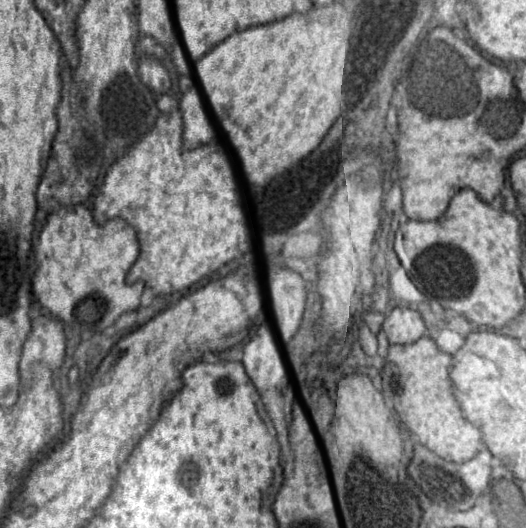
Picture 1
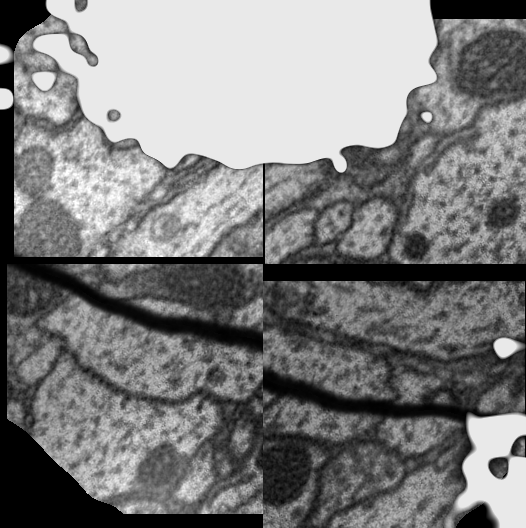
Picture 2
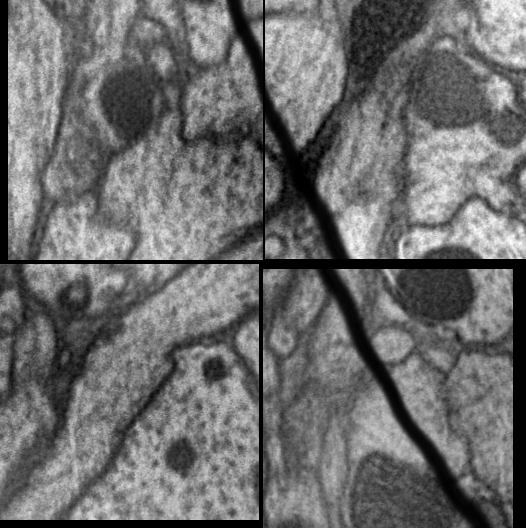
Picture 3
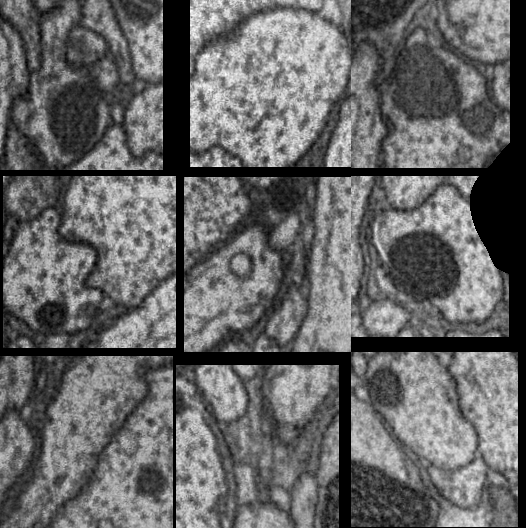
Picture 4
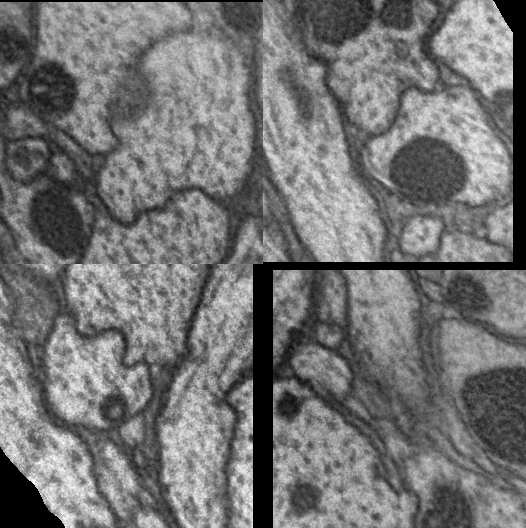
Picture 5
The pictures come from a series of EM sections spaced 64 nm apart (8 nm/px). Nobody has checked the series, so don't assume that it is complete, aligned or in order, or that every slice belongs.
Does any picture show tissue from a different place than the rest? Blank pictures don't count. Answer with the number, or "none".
none

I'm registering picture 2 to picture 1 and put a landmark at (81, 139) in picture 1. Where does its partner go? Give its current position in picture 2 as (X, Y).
(326, 489)

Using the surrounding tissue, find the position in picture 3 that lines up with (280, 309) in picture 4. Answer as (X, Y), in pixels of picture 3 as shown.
(298, 299)

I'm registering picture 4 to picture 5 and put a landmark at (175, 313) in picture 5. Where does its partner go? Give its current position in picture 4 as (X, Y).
(152, 267)

